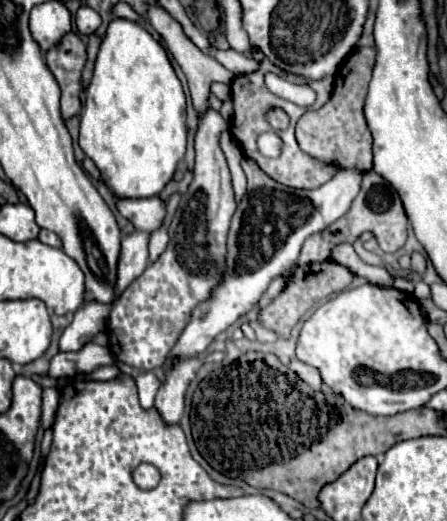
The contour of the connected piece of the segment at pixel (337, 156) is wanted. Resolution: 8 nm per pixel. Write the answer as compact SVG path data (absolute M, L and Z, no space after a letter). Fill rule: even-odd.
M354 48L350 56L358 56L356 62L354 58L348 58L342 68L336 74L334 82L334 92L330 100L318 108L318 110L308 110L296 124L296 140L300 144L300 150L318 158L318 160L328 160L334 162L340 168L358 168L360 172L366 172L372 168L372 136L364 120L364 100L370 84L370 74L372 66L376 62L376 50L374 48Z

